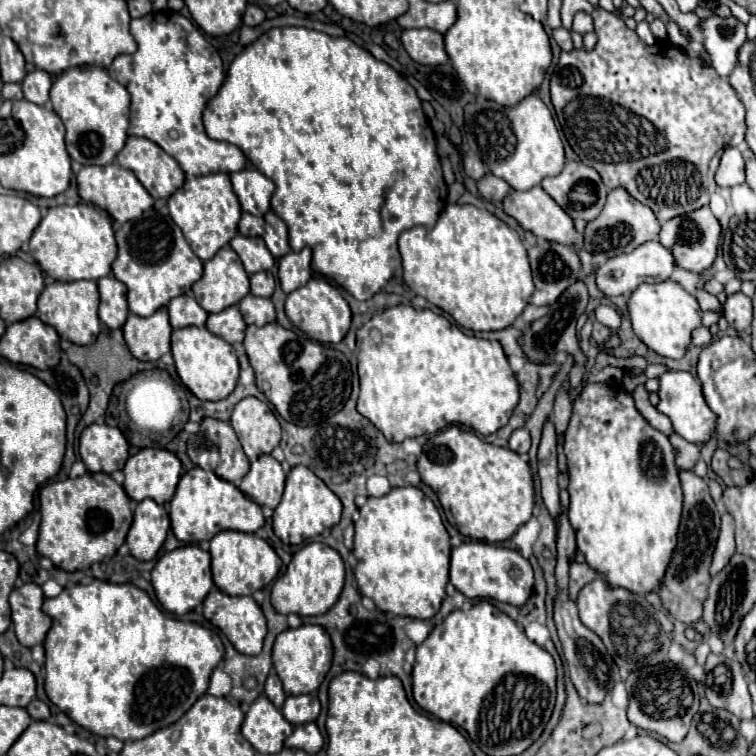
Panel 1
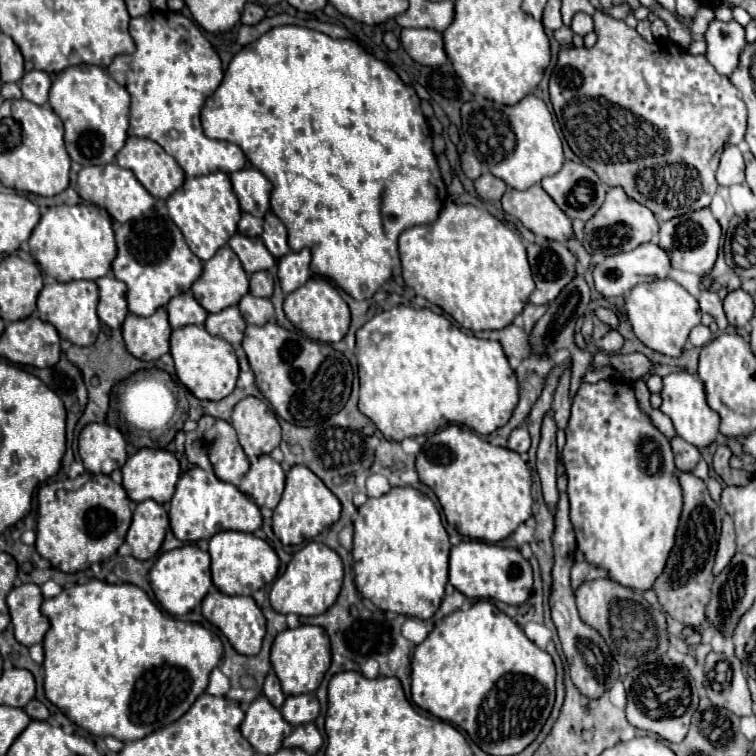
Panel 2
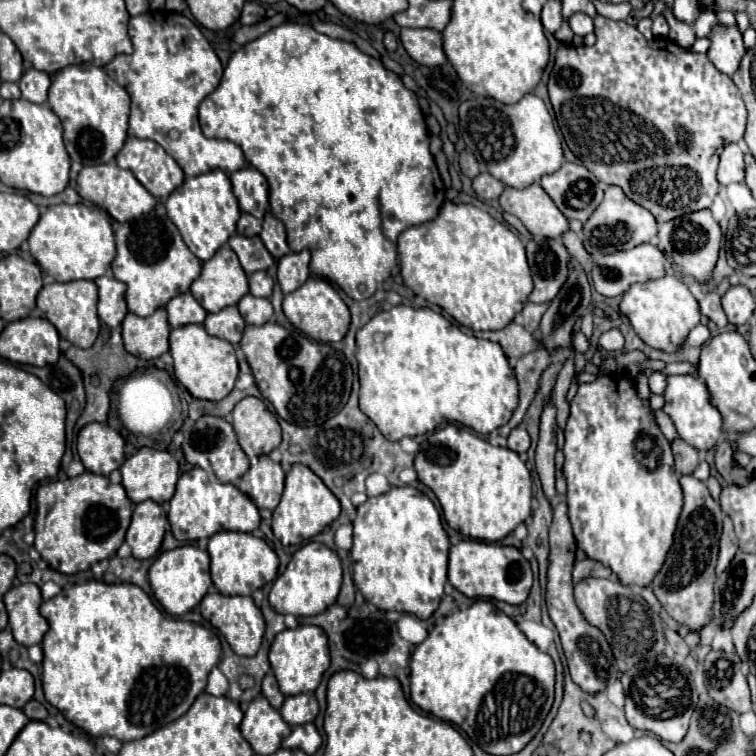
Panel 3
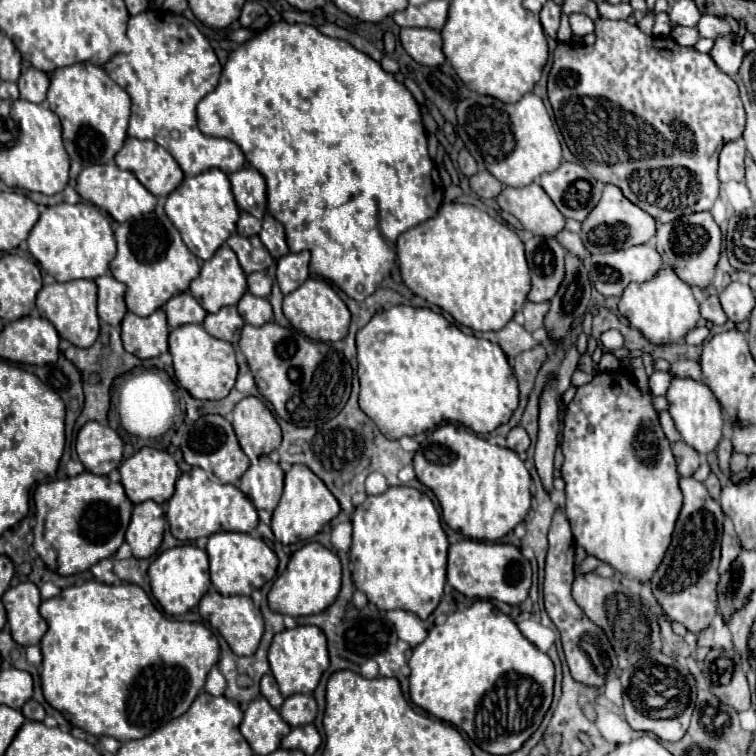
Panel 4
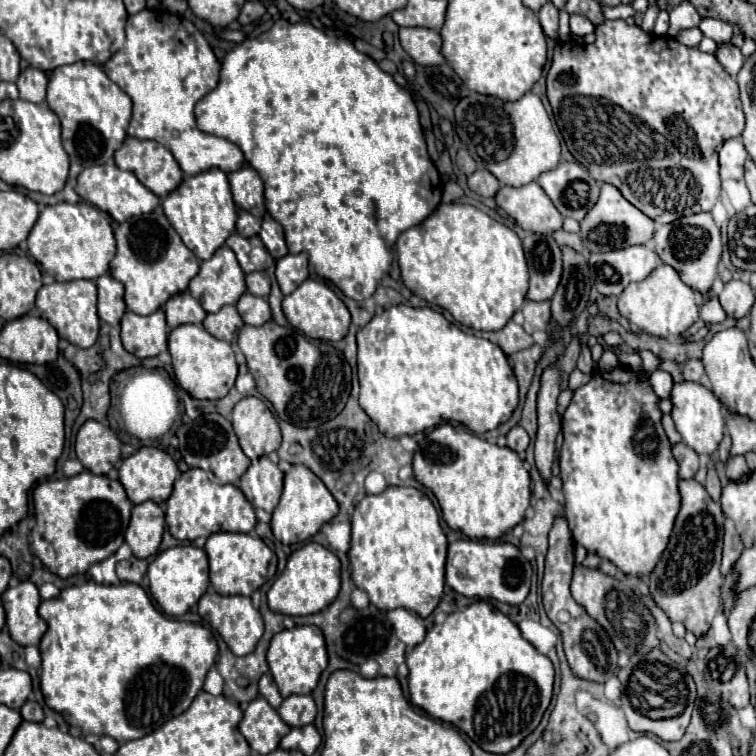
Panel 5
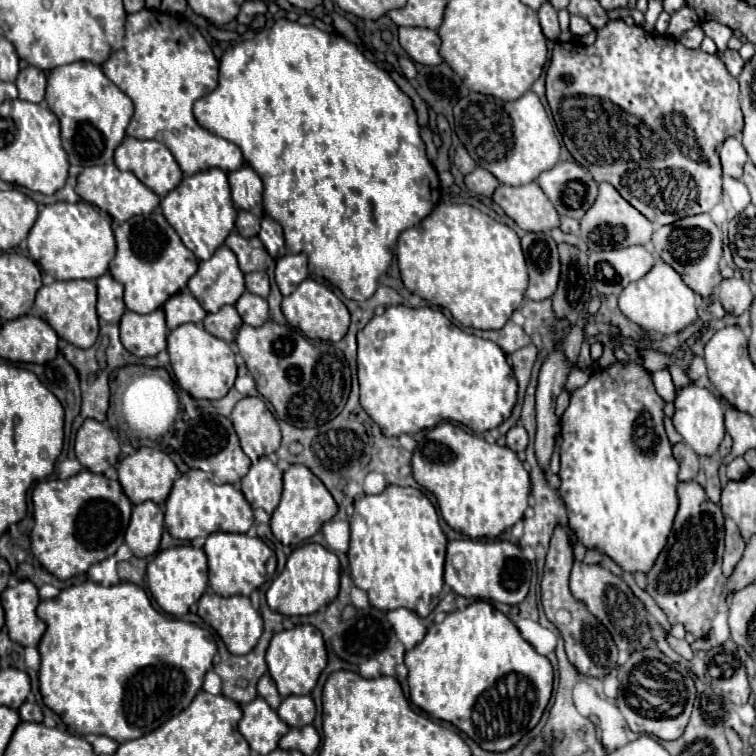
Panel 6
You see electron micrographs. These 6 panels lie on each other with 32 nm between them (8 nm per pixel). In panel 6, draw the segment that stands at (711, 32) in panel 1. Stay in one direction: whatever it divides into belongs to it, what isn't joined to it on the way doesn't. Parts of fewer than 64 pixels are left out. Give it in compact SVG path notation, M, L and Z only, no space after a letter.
M726 48L722 54L718 54L720 56L720 60L724 62L724 66L726 66L726 70L732 74L732 76L738 76L740 74L740 70L742 70L742 66L744 66L744 60L742 60L742 56L738 54L738 50L730 50L730 48Z

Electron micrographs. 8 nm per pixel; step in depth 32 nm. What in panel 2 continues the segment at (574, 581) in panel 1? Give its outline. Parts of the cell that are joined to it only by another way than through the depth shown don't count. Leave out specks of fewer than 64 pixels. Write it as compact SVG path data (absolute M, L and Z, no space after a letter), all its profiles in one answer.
M574 562L572 574L570 574L570 578L572 578L572 592L576 592L576 588L580 584L584 584L584 580L594 580L596 576L608 576L608 574L606 574L606 570L600 570L596 566L588 564L588 562Z

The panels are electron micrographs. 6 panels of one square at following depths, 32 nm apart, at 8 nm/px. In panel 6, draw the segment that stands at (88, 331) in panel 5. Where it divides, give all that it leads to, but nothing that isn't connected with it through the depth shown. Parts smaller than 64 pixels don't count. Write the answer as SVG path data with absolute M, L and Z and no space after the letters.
M68 280L42 286L36 294L34 310L44 318L60 338L78 348L90 348L98 338L98 314L96 314L96 282L94 280Z

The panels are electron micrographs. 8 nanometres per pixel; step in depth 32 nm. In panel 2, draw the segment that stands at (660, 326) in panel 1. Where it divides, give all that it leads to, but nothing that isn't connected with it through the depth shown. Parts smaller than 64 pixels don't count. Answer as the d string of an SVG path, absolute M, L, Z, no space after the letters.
M672 278L656 280L650 284L638 284L632 288L632 292L626 296L624 302L628 320L634 328L634 334L652 350L678 358L684 352L684 346L688 342L690 330L700 324L700 306L698 300L688 294L678 282Z

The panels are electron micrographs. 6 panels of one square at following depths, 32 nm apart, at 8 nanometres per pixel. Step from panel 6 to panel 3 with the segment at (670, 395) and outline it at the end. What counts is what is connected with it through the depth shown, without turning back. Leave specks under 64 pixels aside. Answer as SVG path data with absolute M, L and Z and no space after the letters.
M652 372L652 376L648 378L648 386L650 386L652 394L662 394L664 386L666 386L666 376L660 372Z

